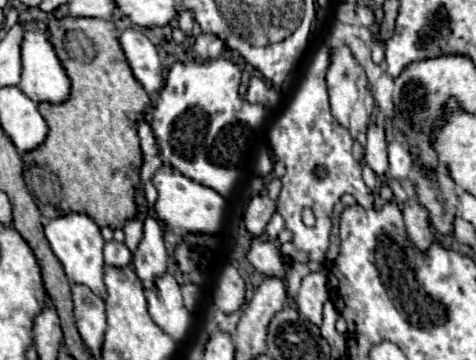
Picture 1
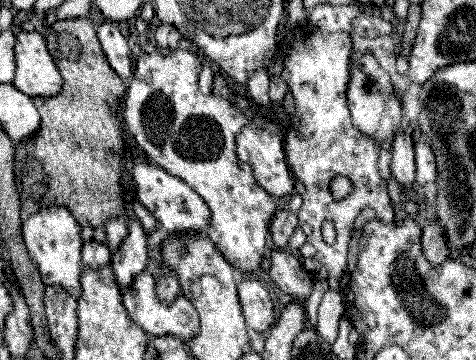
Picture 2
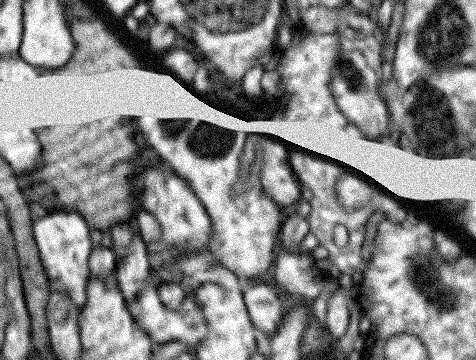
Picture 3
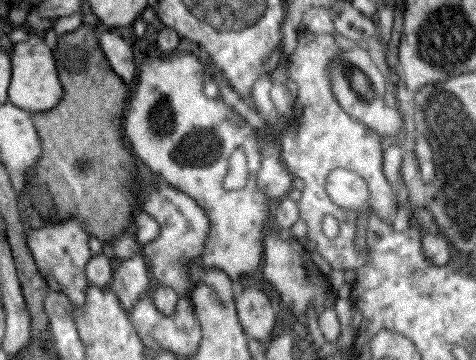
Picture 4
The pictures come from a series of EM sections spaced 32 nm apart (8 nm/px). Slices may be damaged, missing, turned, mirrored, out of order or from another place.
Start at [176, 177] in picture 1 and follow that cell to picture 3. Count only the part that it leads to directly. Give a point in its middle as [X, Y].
[185, 224]

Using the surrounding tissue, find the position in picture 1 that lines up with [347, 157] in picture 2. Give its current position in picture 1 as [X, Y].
[326, 143]

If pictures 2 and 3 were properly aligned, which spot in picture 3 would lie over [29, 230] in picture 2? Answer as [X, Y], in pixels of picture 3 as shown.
[41, 229]

